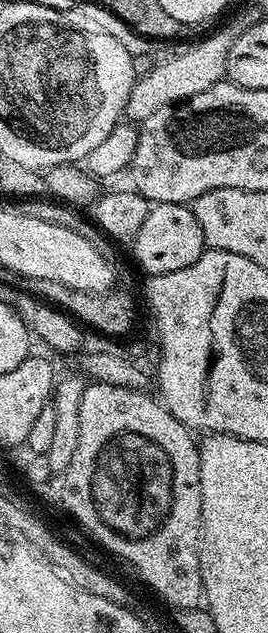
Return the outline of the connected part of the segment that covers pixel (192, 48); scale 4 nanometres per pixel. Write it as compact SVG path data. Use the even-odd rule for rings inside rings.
M239 16L236 20L228 22L224 28L216 30L212 36L199 40L196 44L188 46L184 52L163 60L152 72L147 72L136 79L131 97L127 103L126 115L132 121L141 122L149 118L149 114L157 114L157 110L178 106L183 101L209 90L214 84L224 83L227 74L227 55L233 50L233 42L249 26L249 20Z

